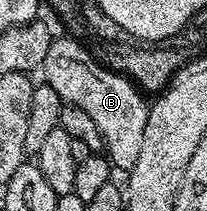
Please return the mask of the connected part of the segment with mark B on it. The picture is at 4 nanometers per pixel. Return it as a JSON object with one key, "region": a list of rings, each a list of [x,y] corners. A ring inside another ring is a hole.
{"region":[[[74,37],[52,38],[49,45],[49,53],[45,53],[45,61],[41,68],[42,78],[56,91],[57,97],[63,99],[68,107],[85,109],[89,113],[90,119],[97,124],[97,129],[101,129],[103,146],[106,154],[113,160],[114,166],[123,170],[123,173],[130,173],[133,165],[137,165],[137,157],[141,154],[141,140],[145,138],[145,121],[147,120],[148,100],[144,92],[127,78],[124,74],[111,71],[103,66],[87,52],[87,49]]]}

